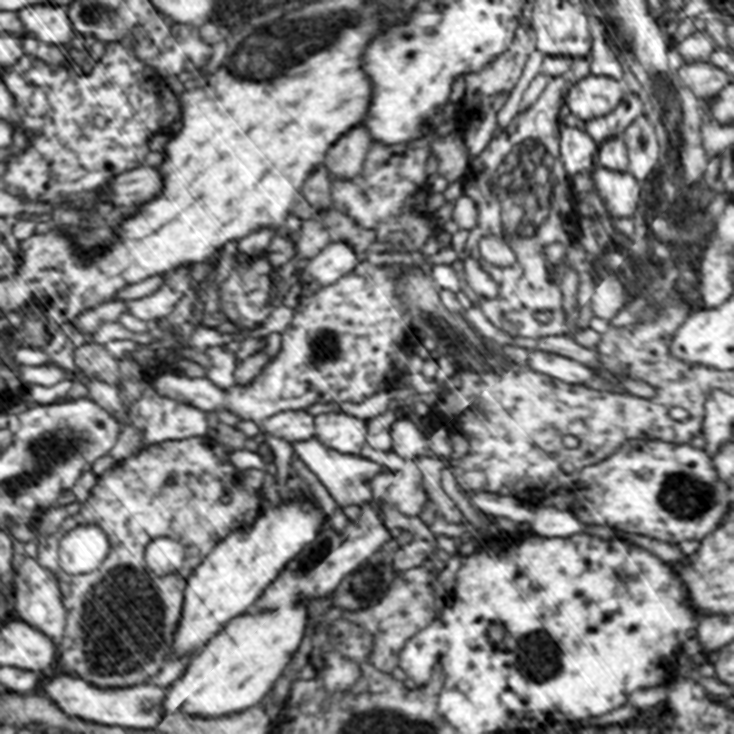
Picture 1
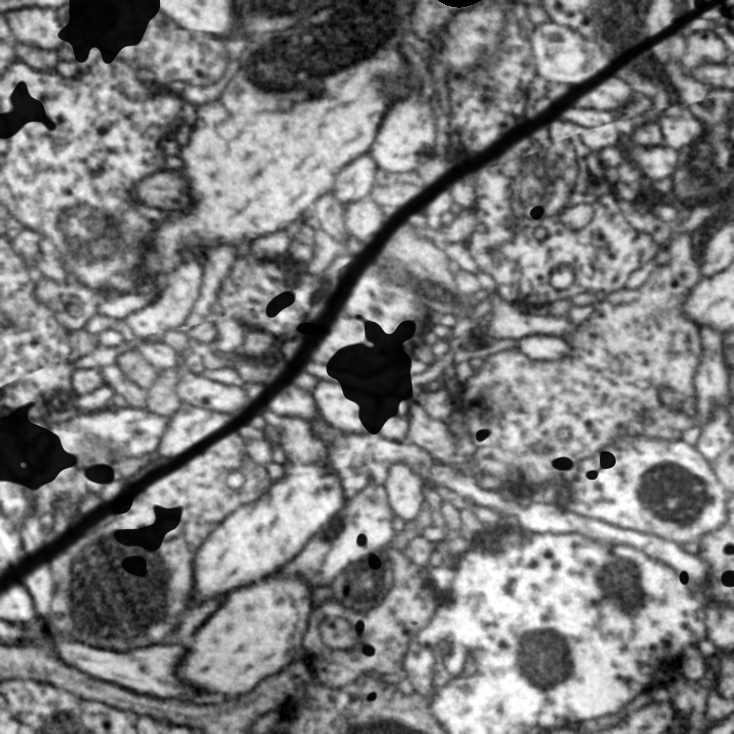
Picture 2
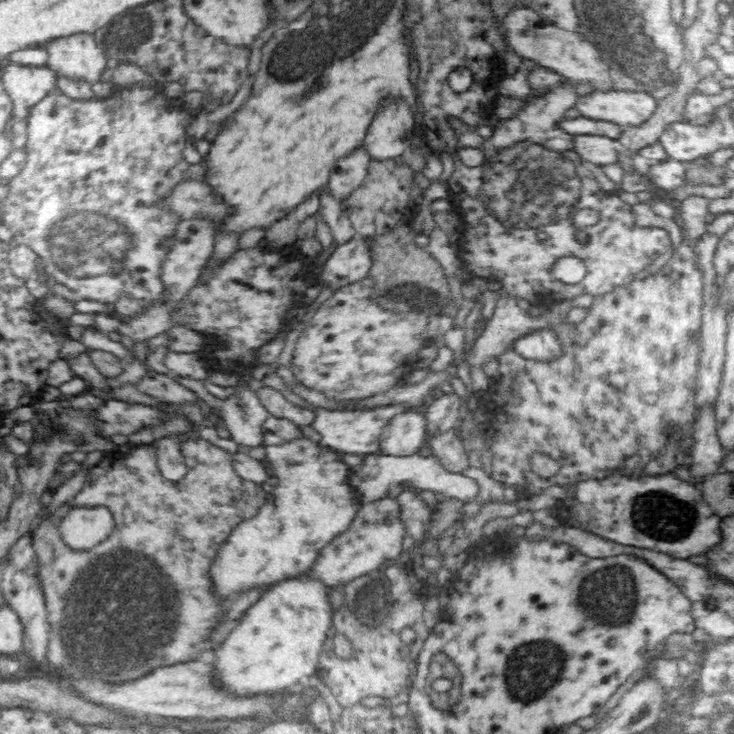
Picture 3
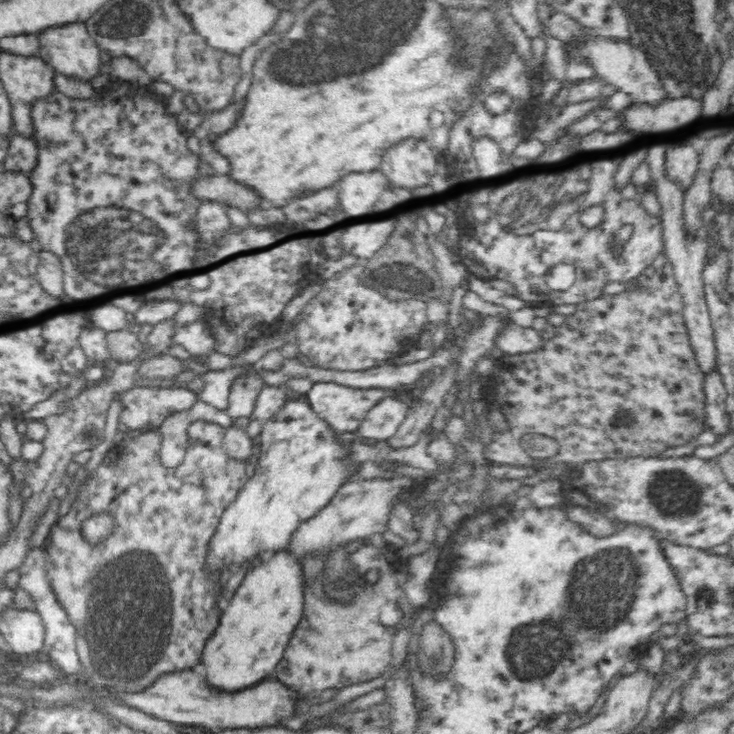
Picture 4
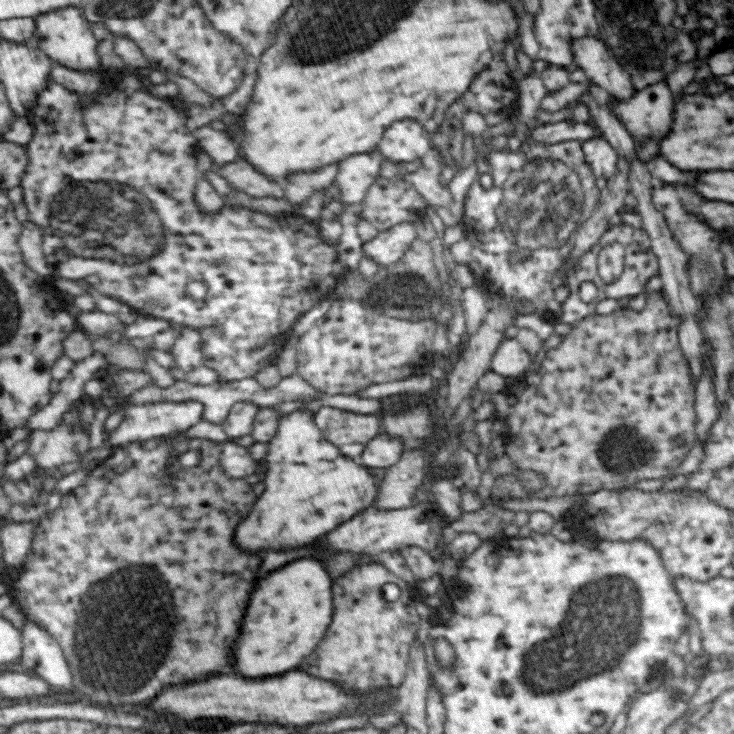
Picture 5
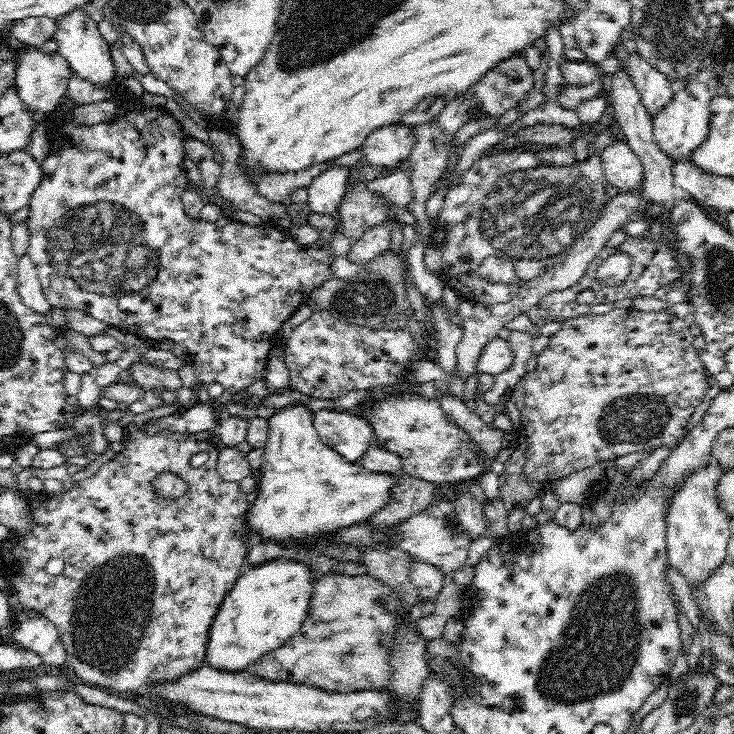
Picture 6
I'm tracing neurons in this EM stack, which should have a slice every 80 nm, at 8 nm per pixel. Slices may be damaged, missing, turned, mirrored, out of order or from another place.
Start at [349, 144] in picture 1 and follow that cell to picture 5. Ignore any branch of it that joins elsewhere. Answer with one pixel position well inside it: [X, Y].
[356, 174]

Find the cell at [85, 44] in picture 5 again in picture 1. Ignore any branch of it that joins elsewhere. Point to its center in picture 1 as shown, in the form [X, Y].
[49, 22]

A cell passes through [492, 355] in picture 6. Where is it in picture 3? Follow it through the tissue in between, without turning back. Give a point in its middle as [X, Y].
[544, 346]

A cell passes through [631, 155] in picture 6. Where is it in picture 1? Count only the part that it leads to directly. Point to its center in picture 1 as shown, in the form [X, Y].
[577, 151]

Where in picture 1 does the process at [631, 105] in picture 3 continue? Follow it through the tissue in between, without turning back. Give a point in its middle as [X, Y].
[594, 96]

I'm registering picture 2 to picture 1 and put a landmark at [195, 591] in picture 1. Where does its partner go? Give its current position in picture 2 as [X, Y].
[199, 562]

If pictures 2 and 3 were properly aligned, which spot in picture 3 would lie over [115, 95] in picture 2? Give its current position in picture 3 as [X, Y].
[138, 109]

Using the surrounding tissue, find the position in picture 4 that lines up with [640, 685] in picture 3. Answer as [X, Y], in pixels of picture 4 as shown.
[625, 685]

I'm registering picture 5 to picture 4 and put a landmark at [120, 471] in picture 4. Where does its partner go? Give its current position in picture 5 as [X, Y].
[109, 487]

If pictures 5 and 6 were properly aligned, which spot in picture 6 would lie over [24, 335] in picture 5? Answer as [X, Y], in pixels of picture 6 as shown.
[32, 356]

